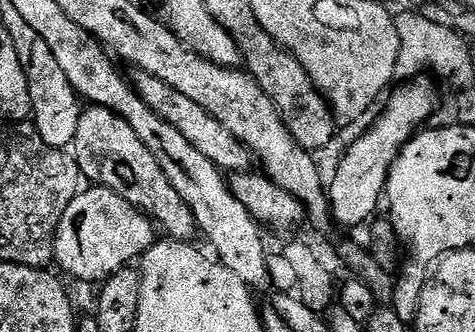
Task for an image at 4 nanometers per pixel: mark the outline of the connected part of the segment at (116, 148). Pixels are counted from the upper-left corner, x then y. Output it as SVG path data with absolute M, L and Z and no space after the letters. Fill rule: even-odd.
M87 106L80 111L73 155L82 179L92 185L113 190L138 212L143 213L164 237L194 241L197 236L195 219L189 206L177 194L173 182L165 178L165 170L157 166L157 158L149 154L145 142L123 118L107 108Z

